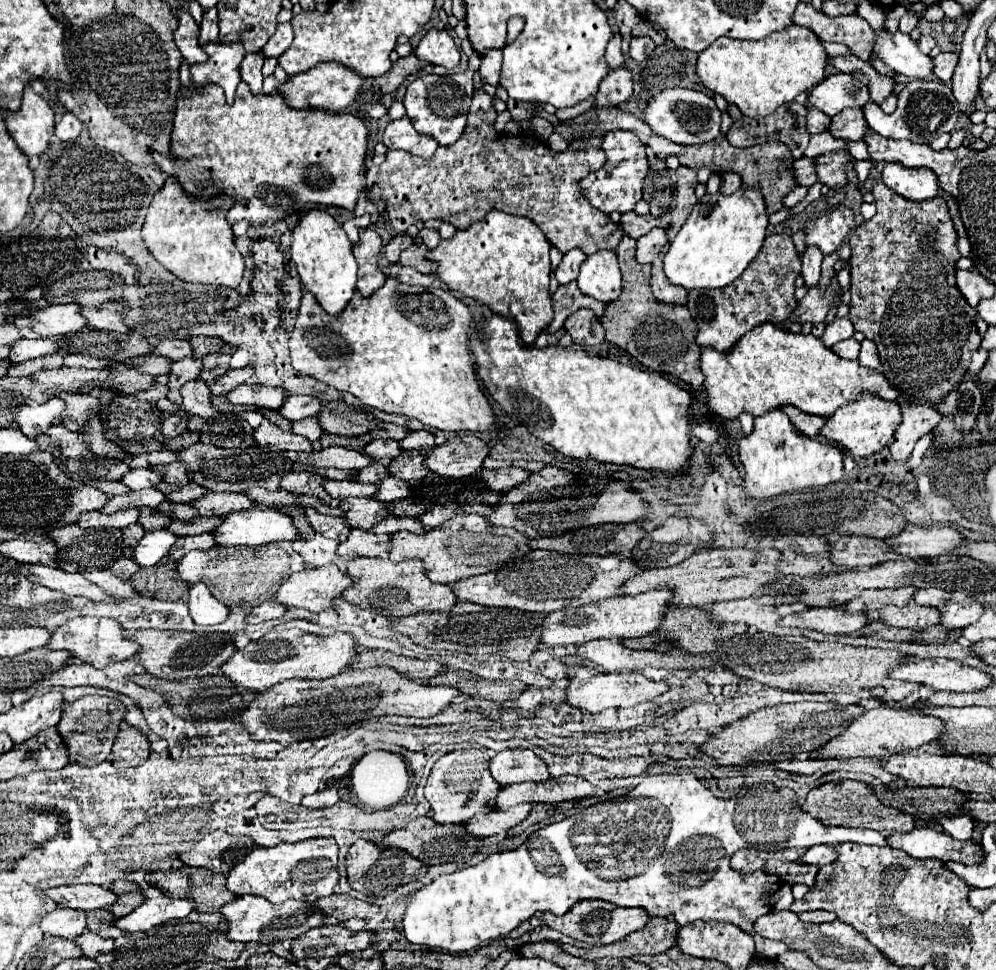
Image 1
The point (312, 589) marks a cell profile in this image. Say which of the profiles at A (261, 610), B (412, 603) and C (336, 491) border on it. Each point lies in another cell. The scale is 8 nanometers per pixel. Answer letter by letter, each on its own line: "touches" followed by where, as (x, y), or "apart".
A: touches (281, 602)
B: touches (349, 585)
C: apart

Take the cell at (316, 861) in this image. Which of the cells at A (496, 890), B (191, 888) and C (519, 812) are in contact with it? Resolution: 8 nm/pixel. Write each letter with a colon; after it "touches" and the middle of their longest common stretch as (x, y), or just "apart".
A: apart
B: touches (228, 888)
C: apart

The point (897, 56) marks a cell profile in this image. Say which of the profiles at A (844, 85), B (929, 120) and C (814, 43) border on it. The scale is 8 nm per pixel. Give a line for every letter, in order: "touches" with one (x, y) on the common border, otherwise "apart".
A: apart
B: touches (922, 78)
C: apart

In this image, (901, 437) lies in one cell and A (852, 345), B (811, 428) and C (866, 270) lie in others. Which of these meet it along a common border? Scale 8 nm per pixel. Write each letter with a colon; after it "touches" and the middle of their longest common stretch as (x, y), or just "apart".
A: apart
B: apart
C: touches (915, 403)

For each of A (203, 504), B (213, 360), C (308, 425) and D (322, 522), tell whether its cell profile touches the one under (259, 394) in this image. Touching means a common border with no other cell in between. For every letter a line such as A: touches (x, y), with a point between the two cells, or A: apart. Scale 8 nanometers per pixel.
A: apart
B: apart
C: apart
D: apart

